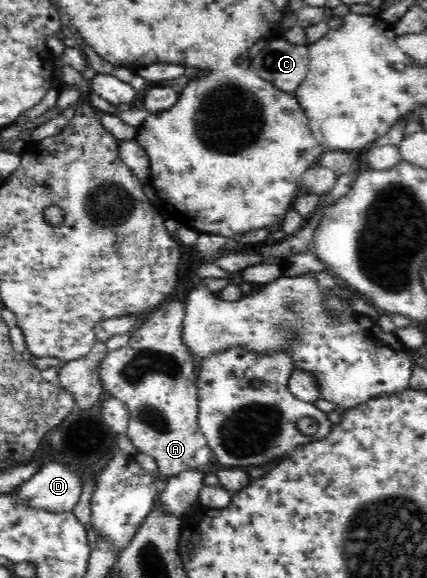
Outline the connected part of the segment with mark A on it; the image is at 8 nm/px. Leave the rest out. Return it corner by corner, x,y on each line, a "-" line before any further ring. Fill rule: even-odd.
168,299
161,306
158,306
156,309
152,310
152,315
148,317
148,320
144,321
138,328
135,328
130,333
130,341
125,346
115,351
110,351
106,357
103,357
103,360
100,362
99,367
99,376
101,377
101,384
103,391
110,393
111,397
115,397
118,401
121,401
126,408
128,408
128,414
130,414
130,423
127,427
127,436
136,447
138,452
145,453
150,457
153,457
158,464
158,473
164,475
164,477
173,478
176,477
179,473
189,469
201,468
208,463
210,455
212,455
212,448
208,445
205,435
200,431
198,424
199,417
199,397
198,397
198,384
197,384
197,370
198,363
194,360
194,356
189,351
189,348
185,345
184,342
184,329
183,321
186,316
185,302
179,301
178,299
172,300

